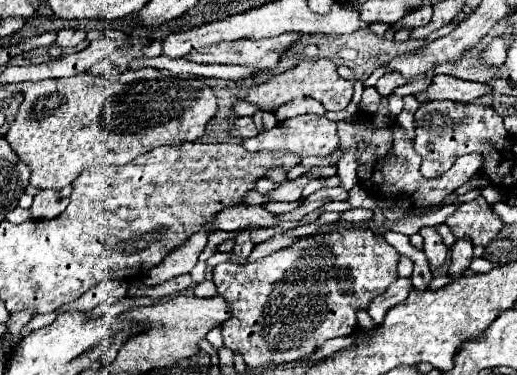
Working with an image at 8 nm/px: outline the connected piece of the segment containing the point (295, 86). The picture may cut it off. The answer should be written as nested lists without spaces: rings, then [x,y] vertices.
[[[305,58],[295,68],[289,68],[285,72],[281,72],[281,74],[267,74],[265,82],[261,82],[261,84],[239,86],[235,90],[237,90],[237,96],[241,100],[257,104],[265,112],[277,112],[279,106],[287,104],[289,100],[293,100],[297,96],[315,98],[325,106],[325,110],[339,112],[339,110],[345,110],[345,106],[351,102],[353,82],[349,82],[349,80],[345,80],[345,78],[341,78],[337,74],[337,66],[335,66],[333,60],[329,60],[329,58],[315,58],[315,60]]]

